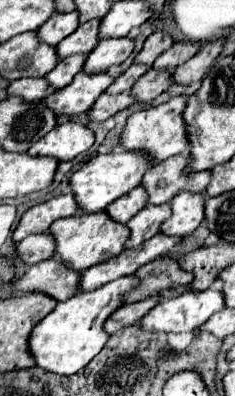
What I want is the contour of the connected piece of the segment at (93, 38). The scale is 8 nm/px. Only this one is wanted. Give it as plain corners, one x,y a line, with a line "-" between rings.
90,20
80,24
70,36
66,36
58,46
58,58
66,58
72,54
90,54
98,44
98,24
100,20

